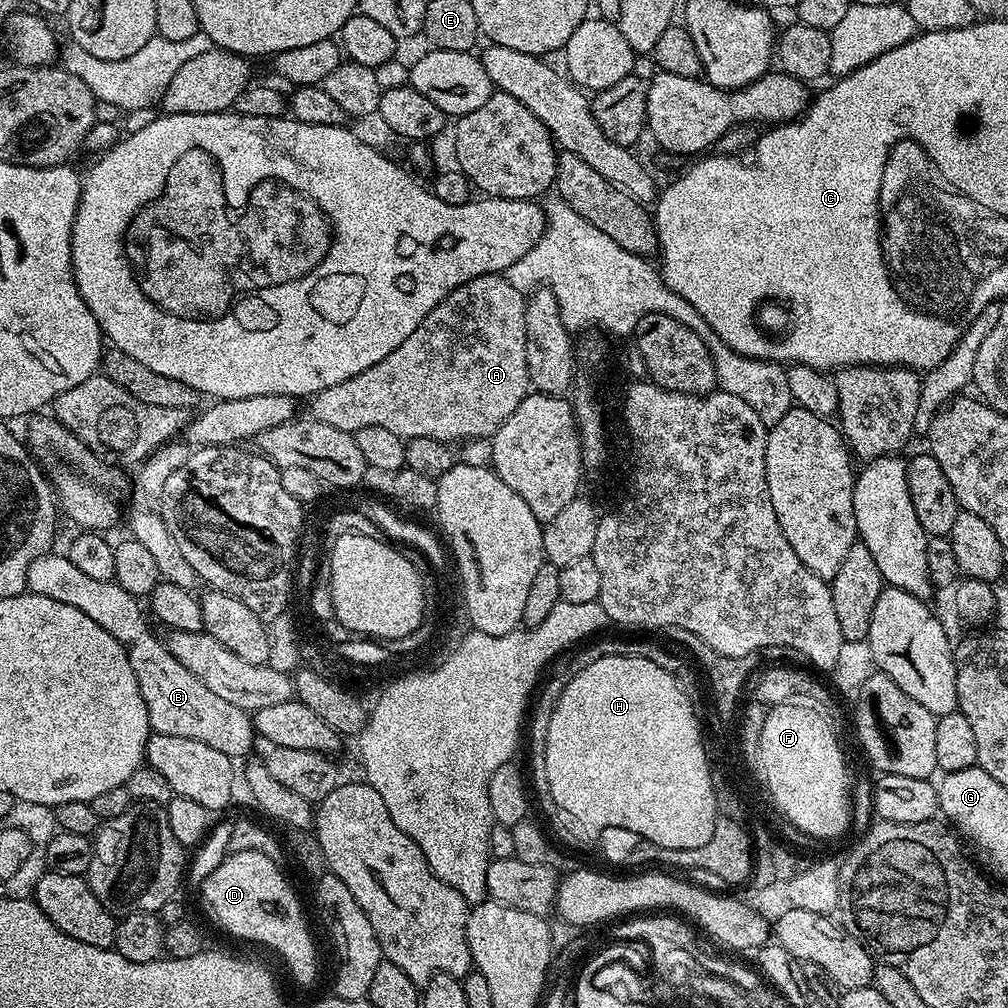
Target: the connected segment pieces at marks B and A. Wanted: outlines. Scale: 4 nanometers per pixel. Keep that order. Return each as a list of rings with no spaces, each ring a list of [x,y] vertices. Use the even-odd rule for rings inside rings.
[[[52,555],[39,556],[30,564],[27,591],[54,598],[54,602],[66,602],[66,606],[74,606],[74,610],[82,610],[86,618],[94,618],[98,626],[114,634],[114,638],[127,648],[134,678],[138,678],[142,702],[146,702],[149,729],[153,733],[174,734],[194,738],[194,742],[206,742],[206,746],[214,746],[214,750],[222,750],[222,754],[233,758],[246,755],[252,748],[254,737],[252,716],[238,706],[230,706],[230,702],[202,686],[202,682],[198,682],[198,678],[194,678],[194,674],[190,674],[190,670],[170,654],[167,643],[163,639],[158,640],[148,629],[141,601],[122,590],[115,580],[98,582],[88,577],[68,560],[67,555]]]
[[[504,274],[479,276],[458,286],[453,292],[448,292],[446,298],[442,298],[442,302],[438,302],[438,306],[434,306],[434,310],[430,310],[430,314],[426,314],[426,318],[422,318],[422,322],[418,322],[417,328],[410,333],[410,338],[406,338],[406,342],[402,342],[402,346],[398,346],[398,350],[390,350],[390,354],[386,354],[386,358],[382,358],[382,362],[374,362],[374,366],[370,366],[370,370],[362,370],[362,374],[354,374],[354,378],[346,378],[346,382],[338,382],[338,386],[330,386],[311,397],[311,419],[326,422],[326,426],[338,426],[338,430],[346,430],[353,434],[362,430],[362,426],[383,426],[384,429],[391,430],[393,434],[398,434],[406,442],[414,438],[434,438],[445,442],[476,440],[479,436],[491,438],[498,430],[498,426],[502,426],[502,422],[506,422],[506,418],[510,418],[510,414],[514,414],[518,402],[522,402],[530,392],[528,371],[526,370],[525,303],[525,293],[514,290],[514,286],[510,286],[508,277]]]

